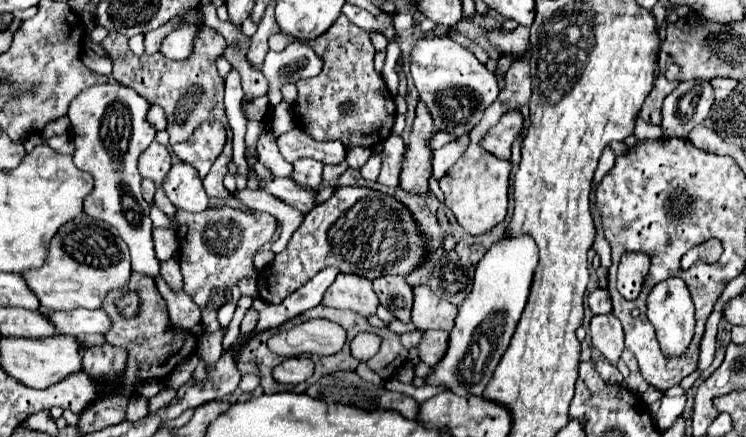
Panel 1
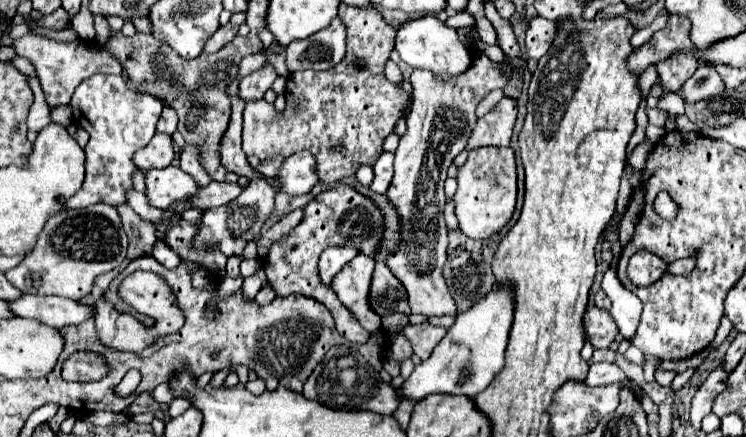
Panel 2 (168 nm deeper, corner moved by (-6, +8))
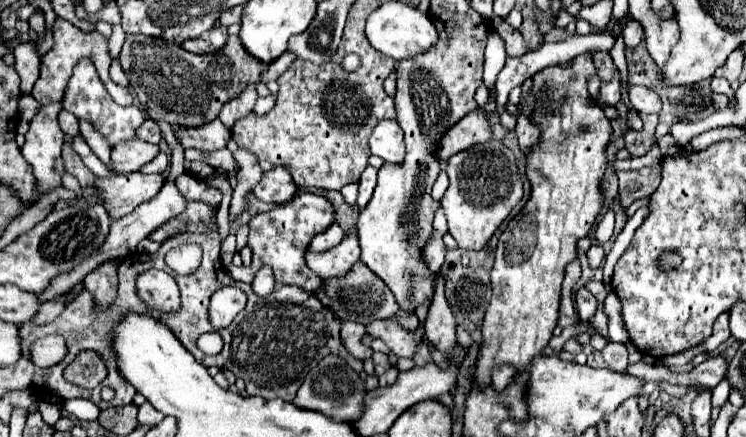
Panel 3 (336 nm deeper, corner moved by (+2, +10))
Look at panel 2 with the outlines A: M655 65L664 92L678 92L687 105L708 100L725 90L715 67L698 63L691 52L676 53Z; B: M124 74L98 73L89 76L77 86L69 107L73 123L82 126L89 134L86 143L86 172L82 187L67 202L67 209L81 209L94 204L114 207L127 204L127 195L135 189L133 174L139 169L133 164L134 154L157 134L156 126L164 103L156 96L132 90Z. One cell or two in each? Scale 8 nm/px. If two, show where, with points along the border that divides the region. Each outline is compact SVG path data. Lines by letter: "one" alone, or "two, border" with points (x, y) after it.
A: two, border (699, 63), (696, 69), (681, 84), (678, 91)
B: one

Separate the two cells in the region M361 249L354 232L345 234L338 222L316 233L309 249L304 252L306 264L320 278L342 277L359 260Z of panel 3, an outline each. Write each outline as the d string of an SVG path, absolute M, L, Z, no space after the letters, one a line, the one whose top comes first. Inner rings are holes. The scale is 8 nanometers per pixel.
M334 221L332 225L328 226L328 229L316 233L311 240L309 249L313 253L323 253L325 250L331 250L336 245L340 245L340 241L343 241L344 237L344 230L338 225L338 222Z
M350 232L345 234L340 245L336 245L331 250L325 250L323 253L313 253L310 249L305 250L304 259L312 272L325 279L348 274L352 265L359 260L360 254L359 238L357 234Z

